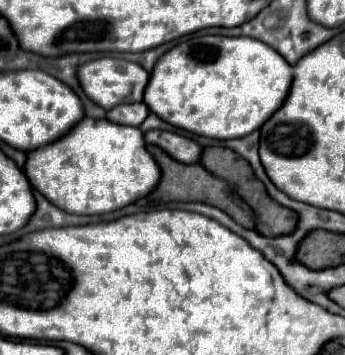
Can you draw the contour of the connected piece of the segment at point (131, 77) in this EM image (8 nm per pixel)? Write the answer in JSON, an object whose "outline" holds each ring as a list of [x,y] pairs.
{"outline":[[[99,58],[99,60],[87,62],[79,68],[77,76],[79,76],[81,88],[85,90],[85,94],[105,110],[111,110],[127,102],[141,102],[145,94],[145,86],[149,82],[149,74],[139,64],[117,60],[117,58]]]}

